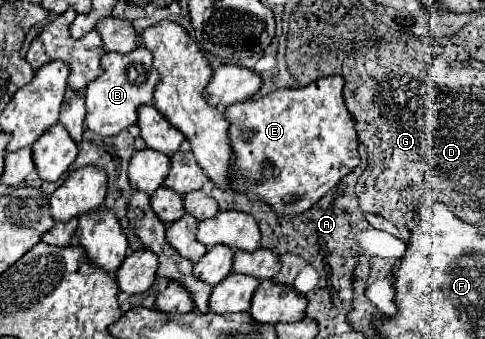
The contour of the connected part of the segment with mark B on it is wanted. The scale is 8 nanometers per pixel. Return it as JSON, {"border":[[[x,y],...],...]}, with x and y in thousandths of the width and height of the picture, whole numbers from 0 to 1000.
{"border":[[[280,142],[260,165],[214,159],[210,195],[214,218],[177,254],[177,378],[206,401],[235,401],[280,366],[280,319],[289,307],[313,307],[326,212],[313,195],[313,159],[305,142]]]}

